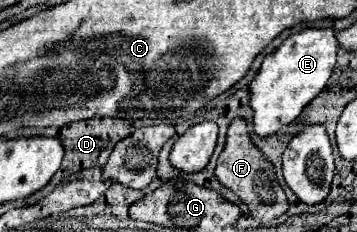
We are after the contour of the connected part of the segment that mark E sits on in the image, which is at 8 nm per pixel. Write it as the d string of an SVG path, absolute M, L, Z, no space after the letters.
M306 27L290 35L274 53L266 55L260 71L250 83L250 107L254 111L254 131L260 137L278 133L286 123L292 123L304 105L308 105L326 85L336 63L336 35L330 27Z

